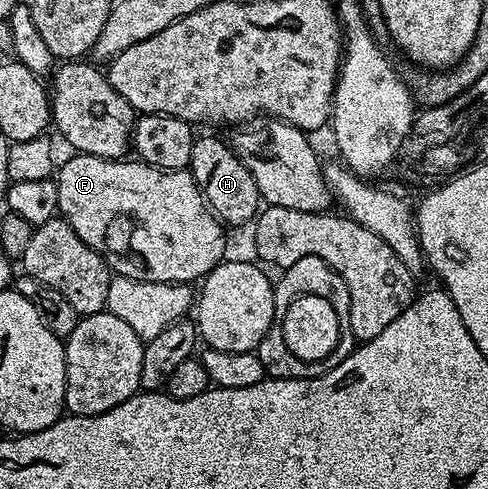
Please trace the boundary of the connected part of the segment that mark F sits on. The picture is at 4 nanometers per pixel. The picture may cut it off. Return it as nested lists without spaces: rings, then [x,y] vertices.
[[[78,152],[70,155],[72,158],[67,163],[60,165],[57,170],[55,183],[57,184],[57,204],[59,205],[59,214],[77,232],[89,248],[93,248],[107,261],[107,267],[111,269],[112,275],[120,278],[132,278],[133,280],[145,280],[146,282],[181,282],[184,284],[195,284],[207,277],[210,270],[224,261],[225,254],[223,249],[227,246],[227,238],[223,235],[225,226],[217,217],[214,210],[208,206],[207,201],[203,198],[203,193],[199,191],[199,186],[195,182],[190,169],[185,170],[162,170],[156,166],[151,166],[148,162],[138,160],[116,160],[113,158],[98,158]]]

